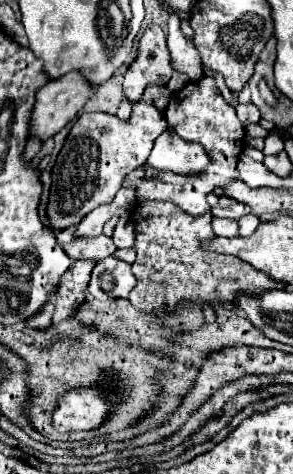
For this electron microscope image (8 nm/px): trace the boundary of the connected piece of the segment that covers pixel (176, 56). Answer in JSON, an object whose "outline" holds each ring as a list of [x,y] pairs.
{"outline":[[[169,16],[169,30],[167,30],[167,48],[171,54],[173,70],[187,76],[189,82],[197,82],[203,78],[203,66],[199,50],[195,48],[193,40],[181,32],[177,16]]]}

